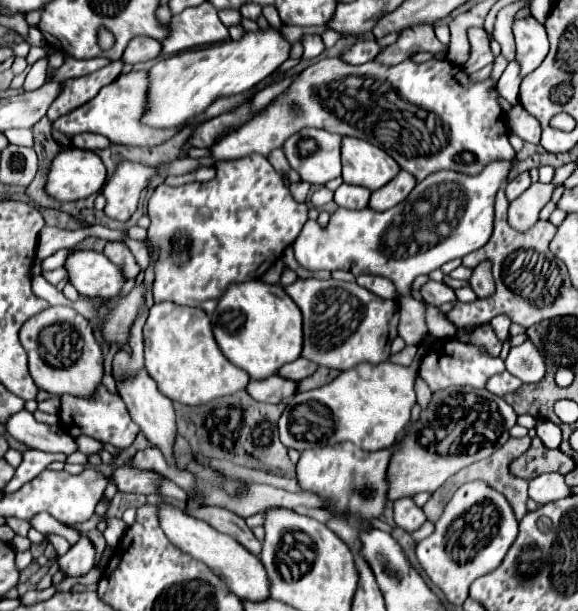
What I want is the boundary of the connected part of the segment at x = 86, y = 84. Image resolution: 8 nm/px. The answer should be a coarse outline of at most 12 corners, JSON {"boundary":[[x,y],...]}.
{"boundary":[[123,61],[67,79],[49,107],[49,121],[91,101],[121,75]]}

